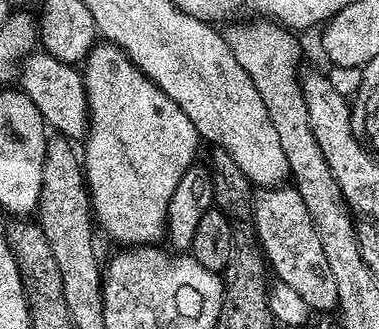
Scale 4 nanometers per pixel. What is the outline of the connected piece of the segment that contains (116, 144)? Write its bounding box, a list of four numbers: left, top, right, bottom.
[84,43,200,247]

